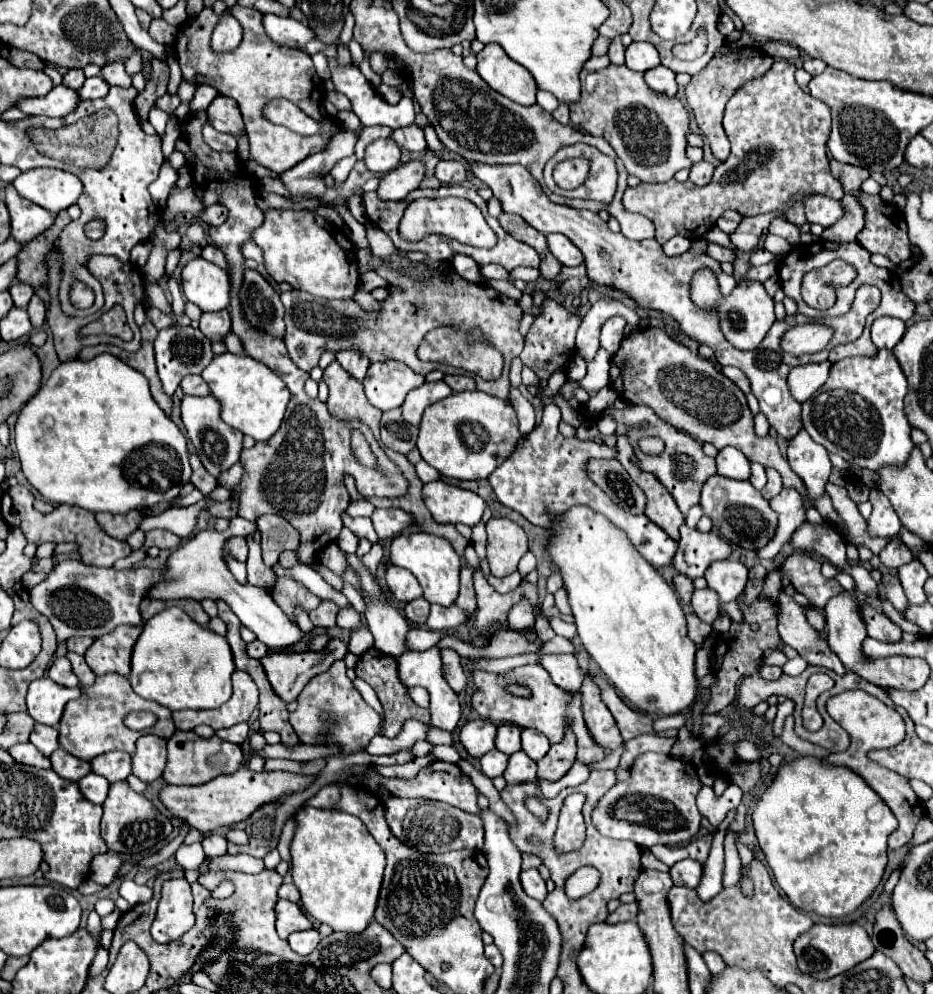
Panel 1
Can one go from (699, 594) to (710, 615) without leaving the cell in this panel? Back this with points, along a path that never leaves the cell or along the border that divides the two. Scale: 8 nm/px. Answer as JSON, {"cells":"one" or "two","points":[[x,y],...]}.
{"cells":"one","points":[[708,606],[712,613]]}

